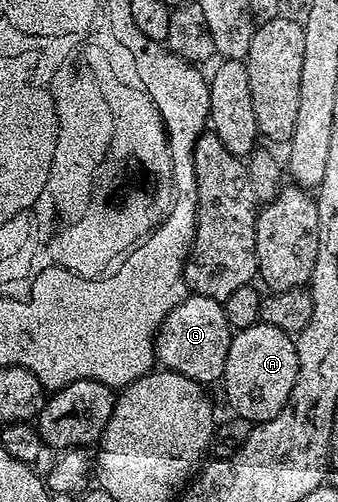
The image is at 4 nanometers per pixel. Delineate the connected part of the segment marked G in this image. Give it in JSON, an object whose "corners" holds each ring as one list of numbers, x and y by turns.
{"corners":[[190,293,162,320,155,339,155,358,164,369,174,370,202,384,220,383,225,377,227,348,231,348,234,329,225,315,224,305,202,294]]}

